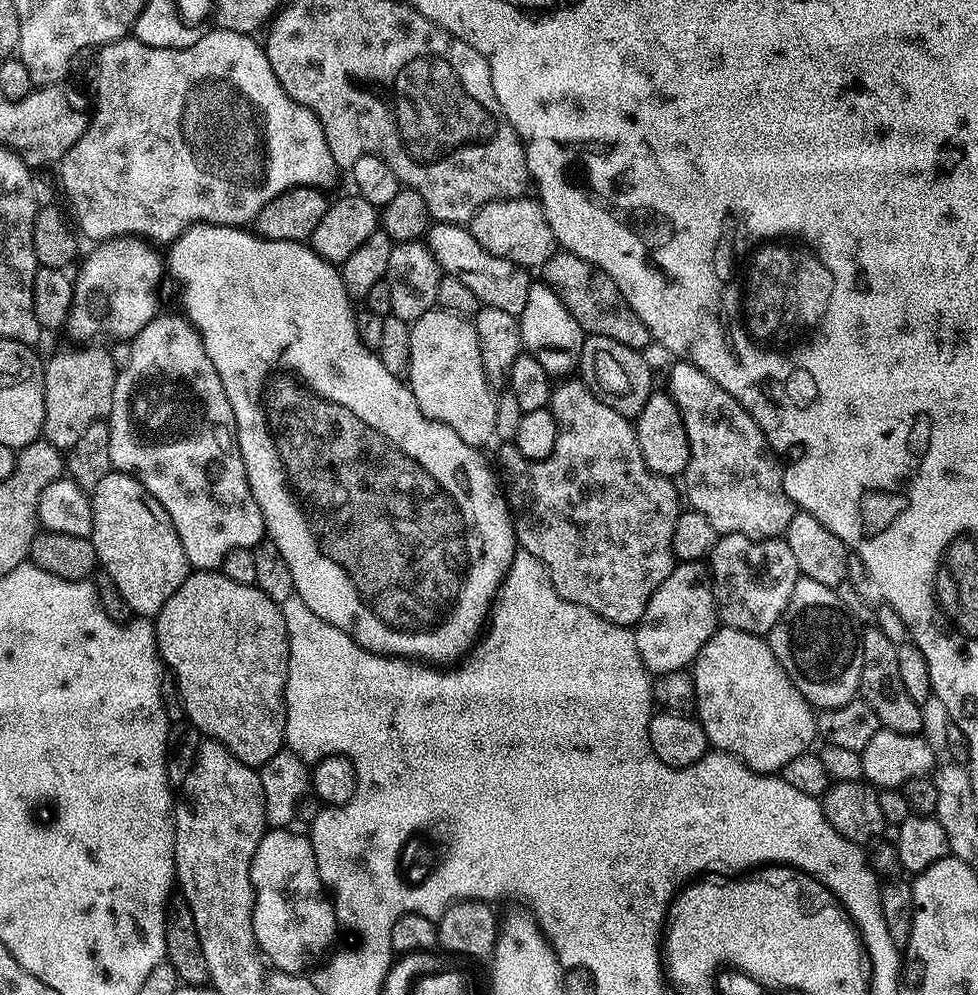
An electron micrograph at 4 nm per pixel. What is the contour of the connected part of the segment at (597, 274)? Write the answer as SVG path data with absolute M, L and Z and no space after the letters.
M558 250L544 264L542 275L543 283L556 291L566 310L570 310L570 314L578 322L578 326L582 326L585 334L614 338L614 342L622 342L622 346L637 350L647 349L647 344L653 343L646 322L642 322L642 318L638 318L638 314L630 310L618 286L614 286L614 282L601 268L578 258L573 252Z

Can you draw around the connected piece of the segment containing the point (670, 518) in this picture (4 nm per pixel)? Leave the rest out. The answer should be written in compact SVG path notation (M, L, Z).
M568 378L557 383L552 390L550 411L554 414L560 433L558 434L558 442L554 442L554 450L549 456L544 460L527 460L517 450L515 443L504 442L499 445L500 468L498 464L498 472L502 477L502 492L503 495L507 496L508 506L512 510L512 519L516 526L517 545L523 551L534 554L534 558L542 561L545 568L548 569L548 577L552 579L554 590L558 590L558 594L562 598L566 598L578 606L586 606L590 610L594 610L594 614L598 614L610 622L635 626L640 623L642 614L646 610L654 590L658 590L658 586L662 586L662 582L666 582L666 578L670 578L673 568L678 563L675 550L672 548L672 539L674 538L674 526L678 522L682 511L682 496L677 485L675 488L672 485L675 483L669 477L651 472L646 466L646 462L642 458L642 450L638 446L633 421L629 417L618 414L618 410L606 406L606 402L602 402L583 379L581 379L582 381L572 379Z

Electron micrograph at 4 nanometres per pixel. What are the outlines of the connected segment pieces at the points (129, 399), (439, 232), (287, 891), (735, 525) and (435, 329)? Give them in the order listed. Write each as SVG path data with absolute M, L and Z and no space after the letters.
M158 314L136 335L131 341L132 349L128 352L128 365L119 369L116 385L114 386L114 398L112 399L112 413L106 418L110 430L110 458L112 467L117 472L124 472L127 476L133 476L170 514L174 522L174 530L178 530L178 538L182 542L182 550L186 550L186 558L189 565L196 570L219 569L222 558L230 554L235 548L253 549L261 540L265 539L264 519L262 510L254 498L254 494L248 485L246 478L246 466L242 462L240 444L236 440L236 419L234 410L230 406L230 398L226 398L226 390L222 390L222 378L218 378L218 370L214 370L214 362L206 354L204 340L200 337L200 331L192 324L191 320L180 316L164 316Z
M433 223L427 230L426 243L441 269L447 275L466 282L466 286L474 290L481 305L506 310L506 314L517 317L520 317L522 310L526 310L526 294L530 294L533 285L533 281L528 280L529 269L487 252L465 225Z
M288 828L265 831L258 850L254 850L252 887L256 889L256 901L252 917L254 938L265 961L277 972L300 974L308 970L304 968L310 967L316 956L333 947L338 921L333 901L318 874L311 839L292 831Z
M683 362L673 365L668 372L666 391L682 414L690 446L688 465L682 473L682 492L686 497L687 507L691 511L701 512L718 534L733 532L753 538L783 537L790 526L790 518L798 508L786 494L781 461L777 453L768 447L764 431L756 425L752 415L701 368Z
M433 310L422 314L422 318L415 320L411 325L411 330L410 366L406 380L422 414L427 420L437 420L450 426L450 430L454 430L454 434L458 434L462 442L473 446L493 443L496 435L494 430L496 396L486 382L475 323L471 319L455 316L443 310Z

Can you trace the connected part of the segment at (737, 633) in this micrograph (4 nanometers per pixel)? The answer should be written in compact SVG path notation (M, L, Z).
M717 627L697 654L691 673L696 683L695 715L713 749L744 761L755 772L776 774L784 769L790 758L798 758L798 754L813 747L812 739L815 741L818 736L813 705L796 689L786 670L782 670L765 637L737 628Z

